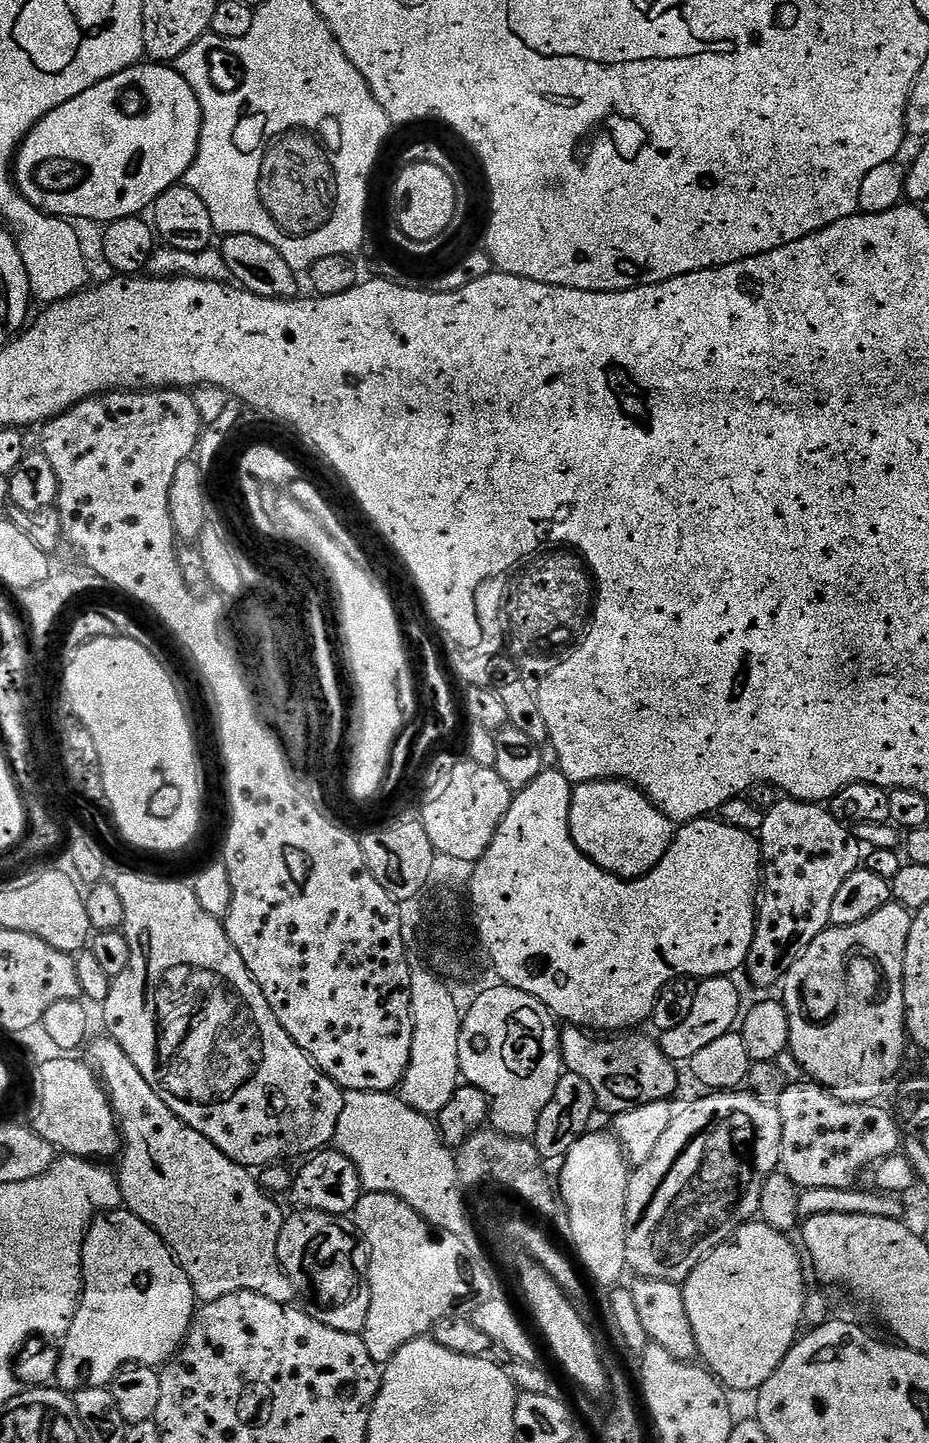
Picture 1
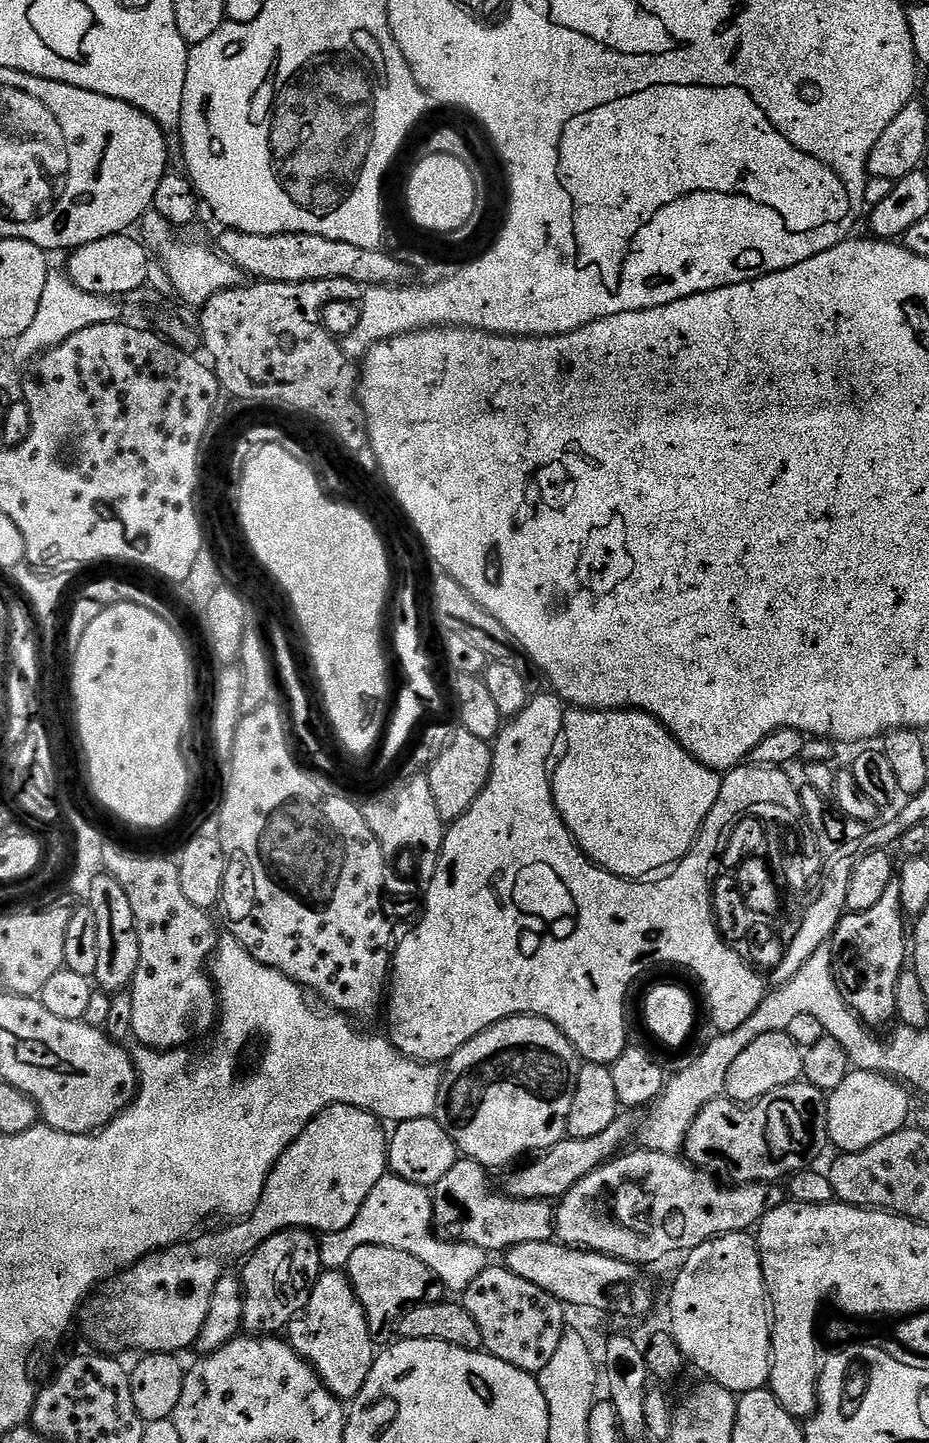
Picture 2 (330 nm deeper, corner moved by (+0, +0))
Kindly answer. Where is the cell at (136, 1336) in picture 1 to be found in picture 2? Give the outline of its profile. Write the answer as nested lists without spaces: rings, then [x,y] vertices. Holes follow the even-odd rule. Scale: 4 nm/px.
[[[332,1104],[318,1113],[273,1165],[258,1206],[251,1216],[237,1223],[240,1224],[237,1228],[212,1232],[209,1236],[197,1235],[179,1244],[171,1244],[169,1248],[151,1252],[149,1256],[143,1256],[133,1268],[127,1268],[111,1280],[105,1280],[87,1297],[82,1308],[82,1320],[84,1316],[84,1332],[88,1335],[89,1342],[96,1347],[93,1349],[104,1354],[120,1354],[116,1352],[124,1352],[127,1348],[137,1348],[140,1354],[180,1354],[183,1348],[191,1349],[202,1330],[202,1322],[206,1322],[210,1294],[226,1272],[224,1260],[220,1257],[224,1244],[255,1246],[285,1228],[307,1228],[316,1234],[346,1230],[354,1218],[358,1217],[370,1190],[374,1190],[378,1181],[387,1175],[388,1134],[383,1128],[383,1123],[374,1114],[358,1106]]]

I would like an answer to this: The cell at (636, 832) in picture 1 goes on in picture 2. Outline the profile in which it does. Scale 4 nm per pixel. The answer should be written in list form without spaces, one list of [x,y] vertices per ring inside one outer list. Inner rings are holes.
[[[575,706],[569,707],[564,714],[564,735],[562,737],[562,744],[564,748],[559,753],[560,761],[555,761],[554,767],[550,772],[550,779],[552,782],[552,797],[554,798],[554,802],[556,803],[556,808],[560,811],[561,818],[564,819],[564,824],[570,830],[570,834],[575,838],[576,845],[582,849],[585,854],[588,855],[589,860],[592,861],[593,864],[596,864],[600,868],[604,868],[610,874],[614,874],[618,878],[622,878],[623,880],[647,880],[649,878],[655,877],[657,874],[655,872],[660,872],[665,868],[665,870],[671,870],[676,867],[677,862],[679,862],[682,858],[686,858],[688,856],[688,852],[694,846],[694,842],[698,838],[698,834],[702,830],[702,822],[706,822],[706,814],[710,814],[710,809],[714,807],[714,802],[718,802],[718,793],[722,790],[722,776],[721,773],[716,772],[713,768],[708,768],[702,762],[698,762],[698,758],[694,758],[691,756],[689,752],[685,750],[681,744],[676,741],[670,734],[670,730],[666,730],[666,726],[662,726],[662,722],[658,722],[658,718],[654,718],[650,714],[646,714],[645,712],[637,712],[635,708],[610,708],[607,710],[601,710],[599,708],[578,708]]]

